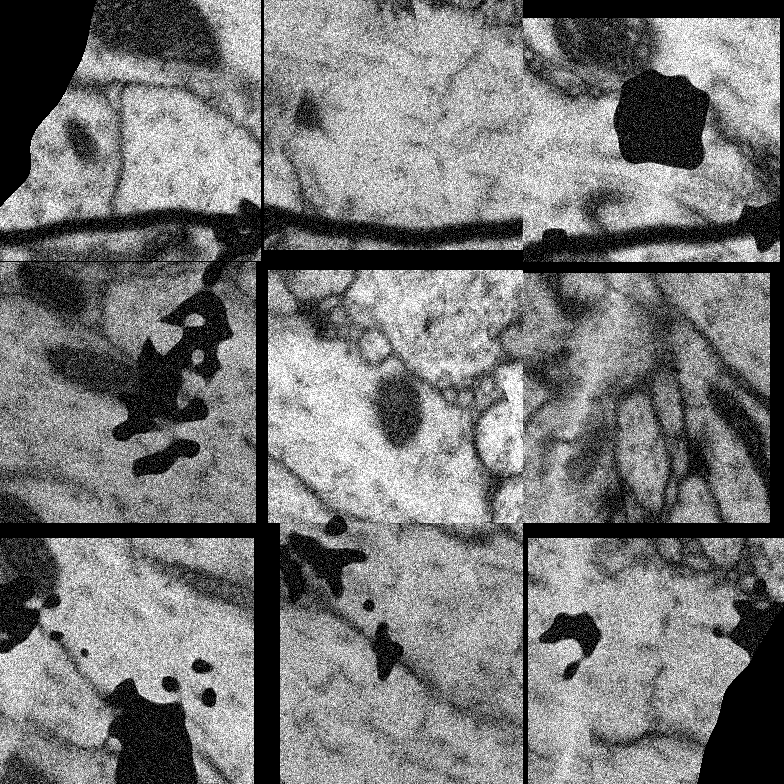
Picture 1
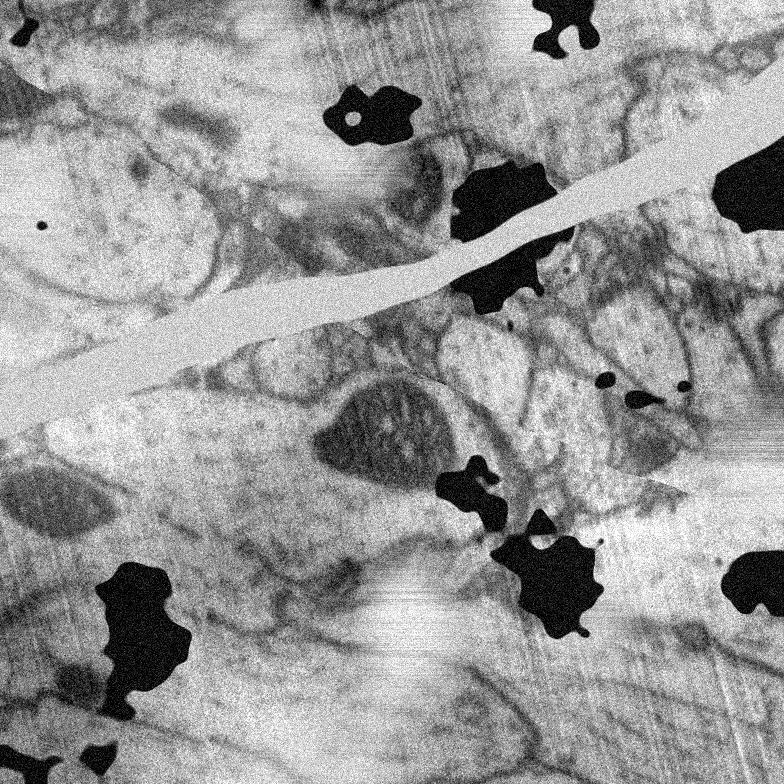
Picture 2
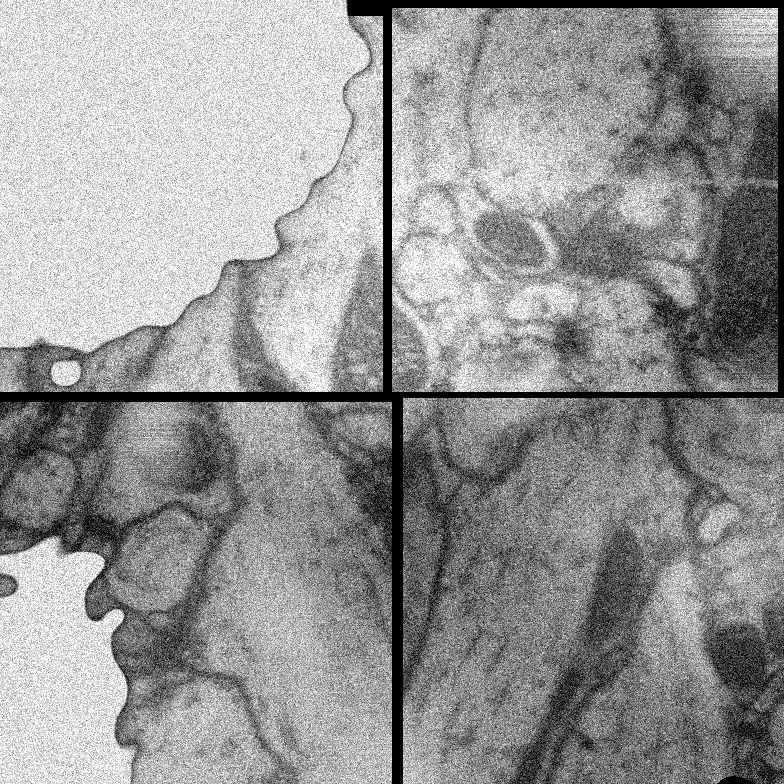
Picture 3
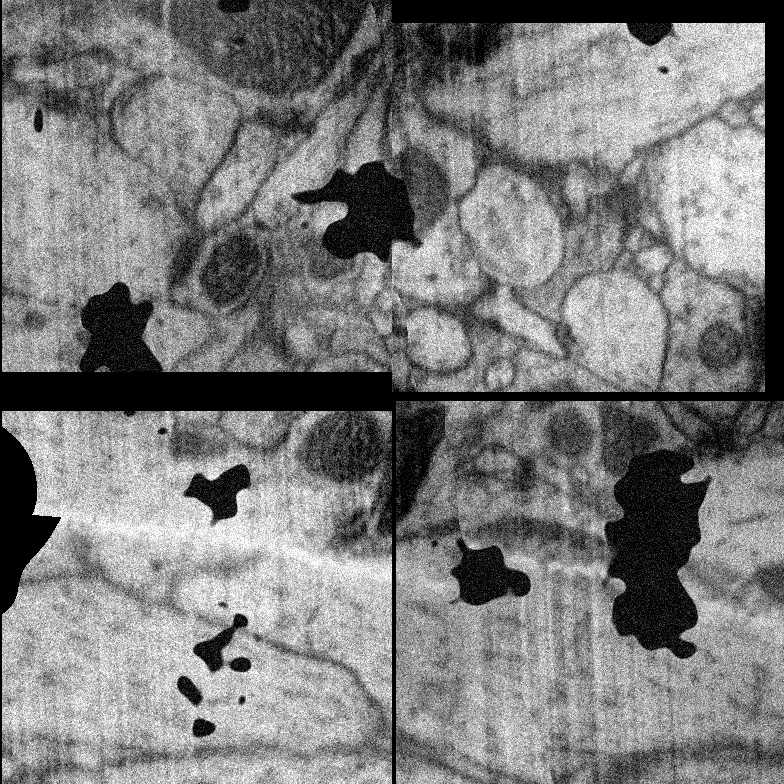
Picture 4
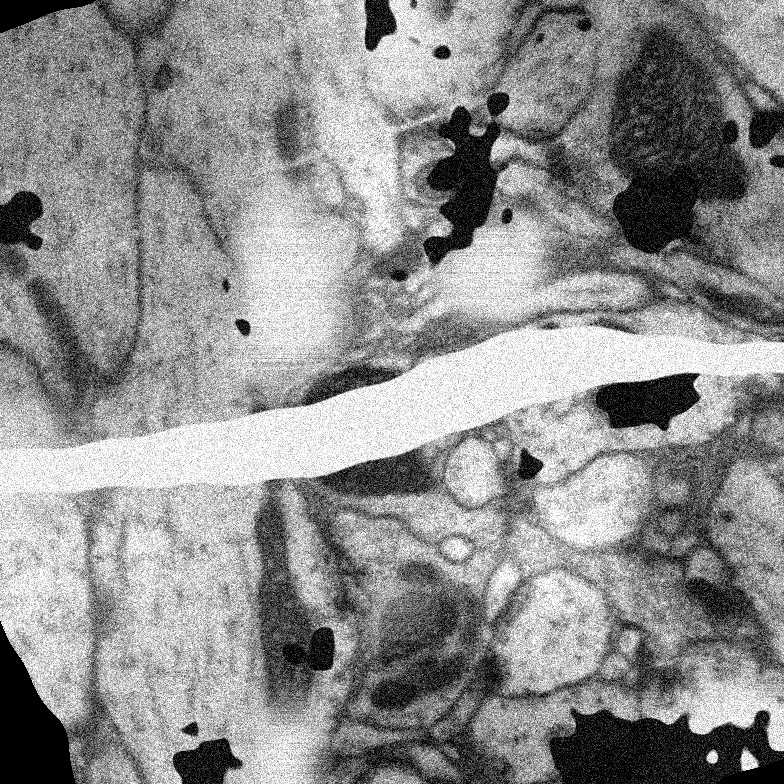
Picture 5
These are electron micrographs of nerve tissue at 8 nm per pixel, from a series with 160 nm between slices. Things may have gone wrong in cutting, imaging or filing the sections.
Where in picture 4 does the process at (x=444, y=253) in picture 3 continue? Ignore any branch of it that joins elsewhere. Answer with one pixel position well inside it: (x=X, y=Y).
(x=259, y=415)

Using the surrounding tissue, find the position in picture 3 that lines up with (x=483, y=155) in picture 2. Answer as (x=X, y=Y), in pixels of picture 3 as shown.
(x=202, y=525)

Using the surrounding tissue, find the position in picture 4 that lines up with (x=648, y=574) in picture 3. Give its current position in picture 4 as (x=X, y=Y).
(x=555, y=522)

